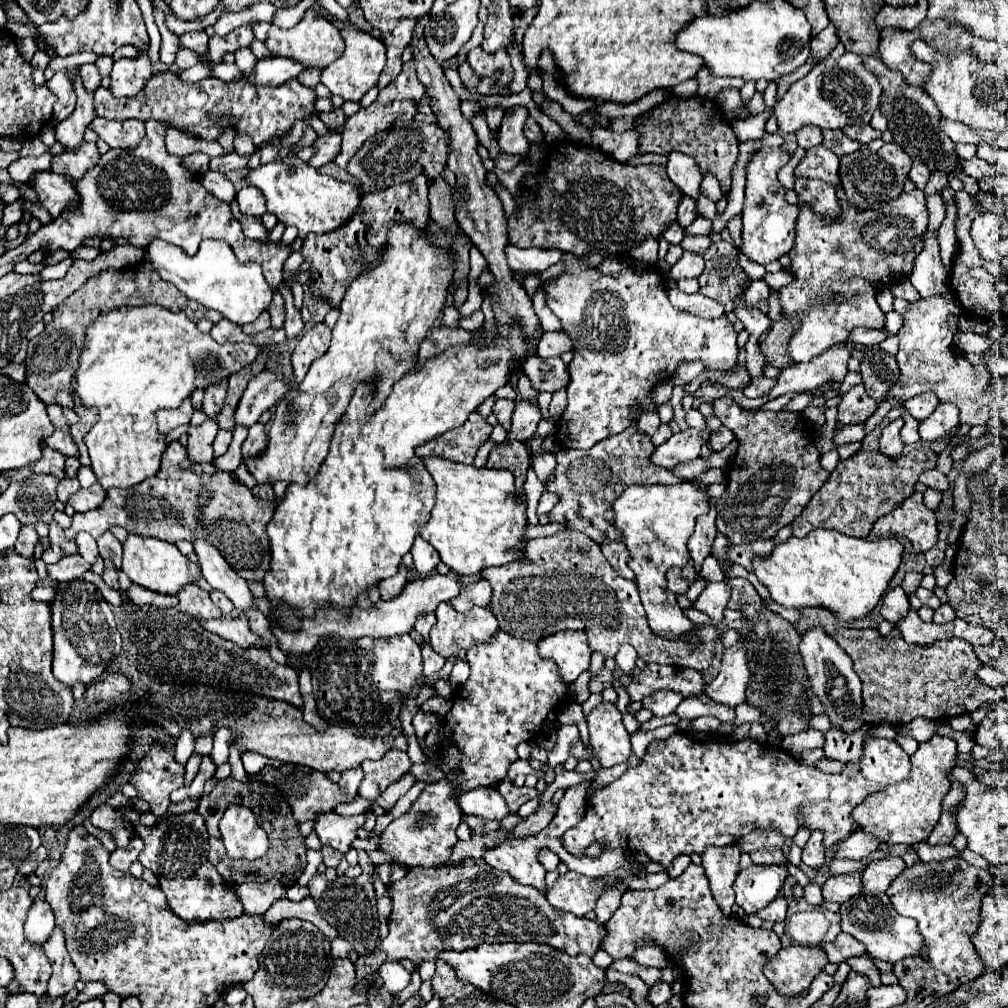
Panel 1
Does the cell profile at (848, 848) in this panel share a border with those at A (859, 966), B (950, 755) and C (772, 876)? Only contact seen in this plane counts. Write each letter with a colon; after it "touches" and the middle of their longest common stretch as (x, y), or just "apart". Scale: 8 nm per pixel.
A: apart
B: touches (870, 834)
C: apart

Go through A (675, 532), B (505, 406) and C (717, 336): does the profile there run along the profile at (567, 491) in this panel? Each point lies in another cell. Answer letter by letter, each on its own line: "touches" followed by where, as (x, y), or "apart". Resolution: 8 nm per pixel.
A: touches (625, 490)
B: apart
C: touches (612, 435)

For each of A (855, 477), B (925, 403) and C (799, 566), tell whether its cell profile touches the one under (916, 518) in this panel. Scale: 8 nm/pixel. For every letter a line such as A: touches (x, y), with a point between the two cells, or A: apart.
A: touches (888, 513)
B: apart
C: touches (887, 536)

